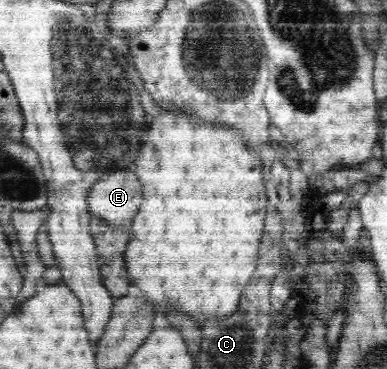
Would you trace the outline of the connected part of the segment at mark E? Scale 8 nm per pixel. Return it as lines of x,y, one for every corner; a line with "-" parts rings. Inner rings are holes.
113,169
105,172
93,185
86,200
88,210
92,216
102,218
109,226
130,230
135,213
139,211
139,205
143,200
143,189
135,170

